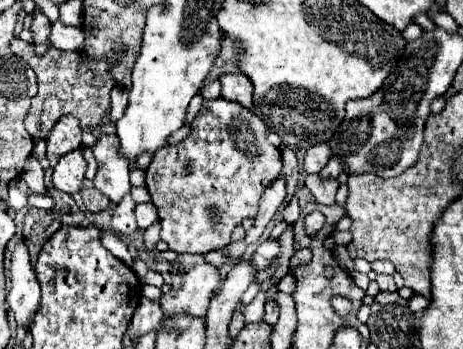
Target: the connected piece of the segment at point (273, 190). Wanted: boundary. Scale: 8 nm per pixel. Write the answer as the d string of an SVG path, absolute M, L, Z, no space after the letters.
M282 174L280 178L276 178L276 182L272 182L272 186L268 186L268 190L264 190L264 194L260 198L260 210L256 214L254 226L246 232L246 242L248 244L252 244L260 238L266 224L274 218L276 210L282 206L284 198L286 198L286 178Z

